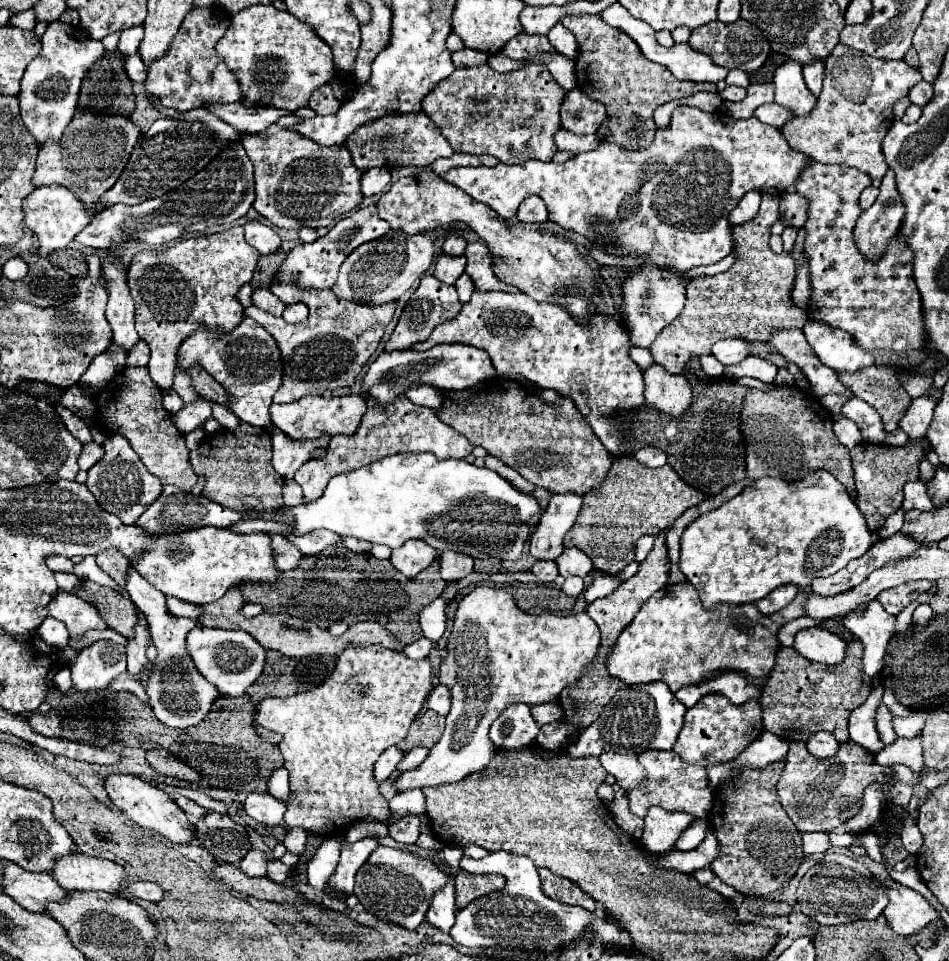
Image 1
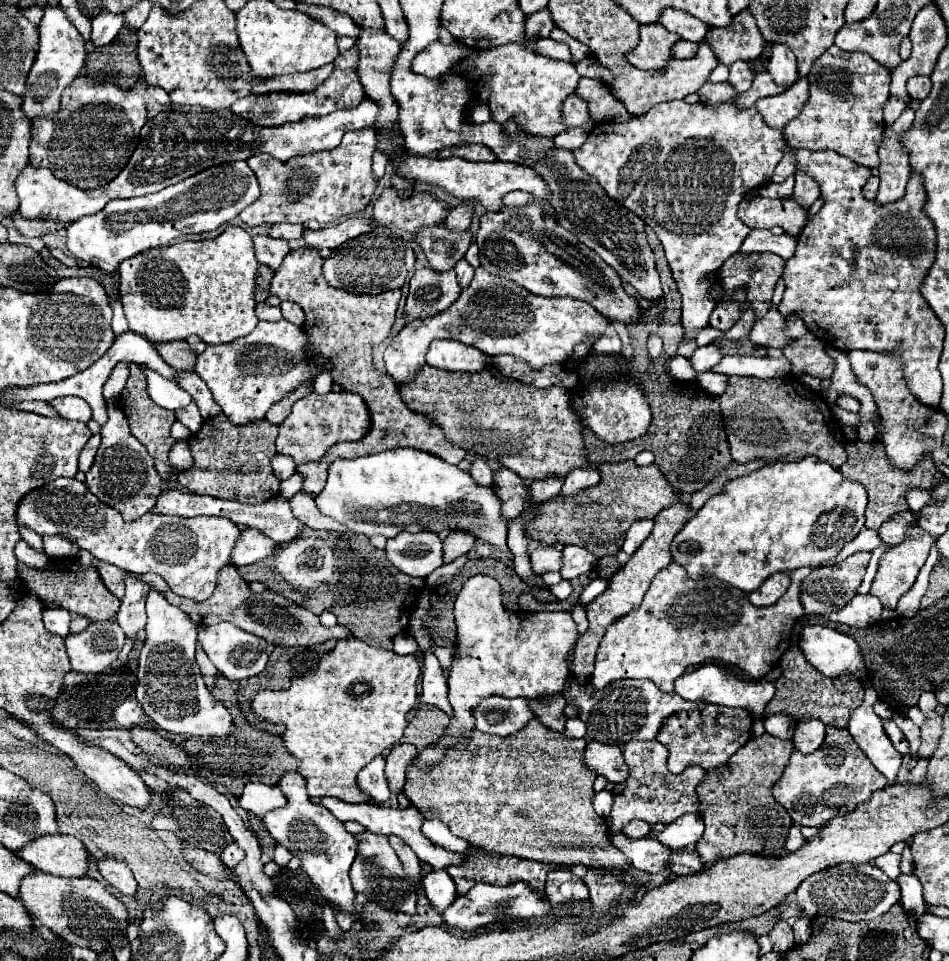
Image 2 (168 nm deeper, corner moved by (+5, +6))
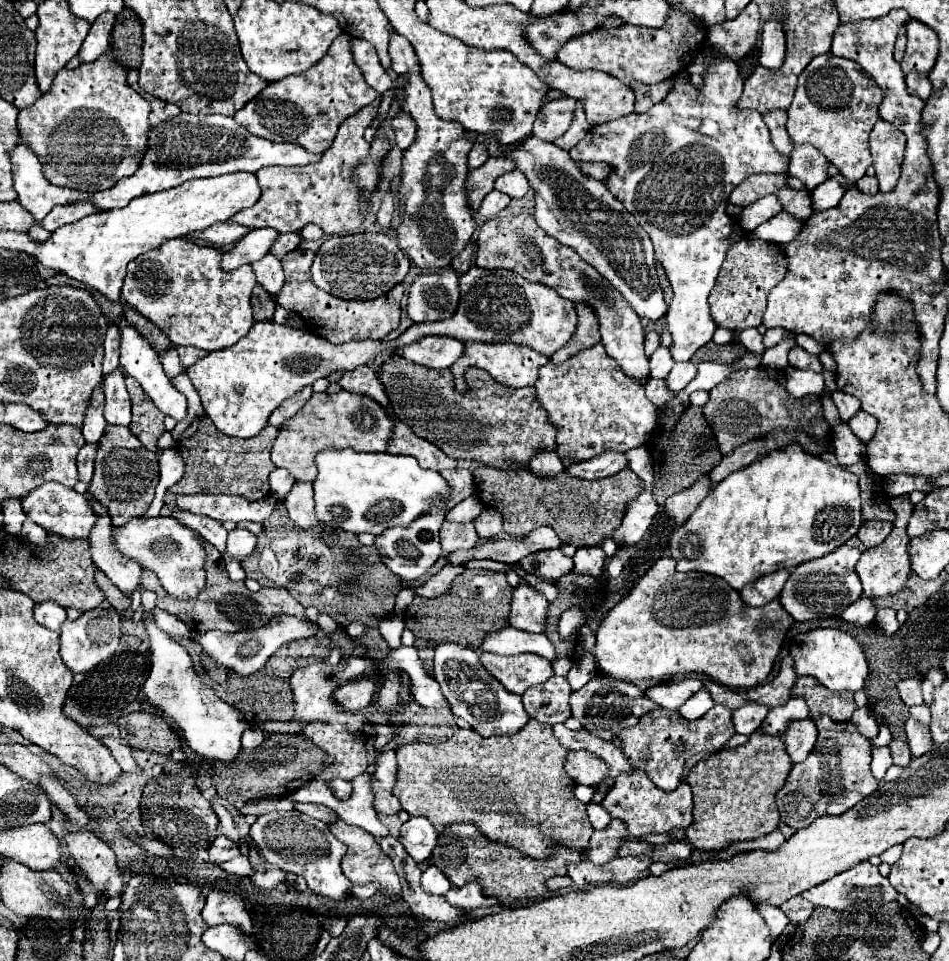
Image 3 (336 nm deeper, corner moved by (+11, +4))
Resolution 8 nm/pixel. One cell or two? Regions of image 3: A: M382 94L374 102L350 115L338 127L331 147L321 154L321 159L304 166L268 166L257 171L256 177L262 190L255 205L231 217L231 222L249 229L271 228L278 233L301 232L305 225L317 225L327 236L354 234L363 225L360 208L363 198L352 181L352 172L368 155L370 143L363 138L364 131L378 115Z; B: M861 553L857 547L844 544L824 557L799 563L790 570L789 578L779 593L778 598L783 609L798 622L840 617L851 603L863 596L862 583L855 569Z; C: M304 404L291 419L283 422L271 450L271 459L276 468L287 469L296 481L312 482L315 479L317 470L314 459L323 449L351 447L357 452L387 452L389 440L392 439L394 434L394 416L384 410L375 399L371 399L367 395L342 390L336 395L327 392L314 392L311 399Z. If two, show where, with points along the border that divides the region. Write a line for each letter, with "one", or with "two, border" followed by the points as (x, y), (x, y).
A: one
B: one
C: one

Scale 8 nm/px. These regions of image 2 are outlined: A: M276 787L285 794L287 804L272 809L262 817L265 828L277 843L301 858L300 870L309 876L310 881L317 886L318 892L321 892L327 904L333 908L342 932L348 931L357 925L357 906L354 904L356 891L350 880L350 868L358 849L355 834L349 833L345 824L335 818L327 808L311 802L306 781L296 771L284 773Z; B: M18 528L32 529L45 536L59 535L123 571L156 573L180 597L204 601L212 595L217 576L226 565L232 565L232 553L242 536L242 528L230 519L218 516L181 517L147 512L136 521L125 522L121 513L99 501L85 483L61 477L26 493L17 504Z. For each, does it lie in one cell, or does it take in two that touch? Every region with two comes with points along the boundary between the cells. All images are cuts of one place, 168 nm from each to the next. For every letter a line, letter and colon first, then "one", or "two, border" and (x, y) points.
A: one
B: one

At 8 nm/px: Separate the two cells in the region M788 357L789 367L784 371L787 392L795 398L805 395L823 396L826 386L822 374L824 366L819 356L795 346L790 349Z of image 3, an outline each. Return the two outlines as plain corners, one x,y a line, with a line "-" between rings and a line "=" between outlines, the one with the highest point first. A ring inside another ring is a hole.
795,346
789,351
789,367
794,369
801,370
811,370
817,373
822,373
823,364
821,364
821,360
819,356
812,355
802,349
802,347
=
788,367
784,371
786,389
791,396
800,398
805,395
823,396
825,381
822,373

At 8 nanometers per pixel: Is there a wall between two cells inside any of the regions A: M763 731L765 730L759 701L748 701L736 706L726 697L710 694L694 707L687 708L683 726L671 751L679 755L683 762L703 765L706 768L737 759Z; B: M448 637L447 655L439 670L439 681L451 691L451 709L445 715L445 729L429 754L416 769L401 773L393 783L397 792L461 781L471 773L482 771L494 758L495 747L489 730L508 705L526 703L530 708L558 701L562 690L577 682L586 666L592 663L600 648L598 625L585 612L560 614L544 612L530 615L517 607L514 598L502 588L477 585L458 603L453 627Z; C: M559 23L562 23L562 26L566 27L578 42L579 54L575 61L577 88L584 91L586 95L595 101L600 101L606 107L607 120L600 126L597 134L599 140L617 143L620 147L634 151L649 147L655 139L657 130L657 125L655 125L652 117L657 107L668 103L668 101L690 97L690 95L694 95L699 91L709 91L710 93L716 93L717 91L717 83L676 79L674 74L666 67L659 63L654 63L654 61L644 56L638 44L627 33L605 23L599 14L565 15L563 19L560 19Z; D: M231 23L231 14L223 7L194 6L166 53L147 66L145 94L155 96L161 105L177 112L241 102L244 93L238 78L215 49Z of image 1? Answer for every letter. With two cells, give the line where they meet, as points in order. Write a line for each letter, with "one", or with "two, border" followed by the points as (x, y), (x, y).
A: one
B: one
C: one
D: one

